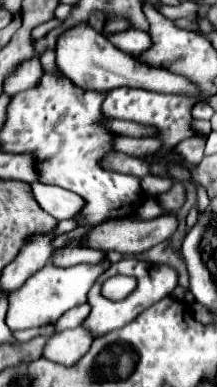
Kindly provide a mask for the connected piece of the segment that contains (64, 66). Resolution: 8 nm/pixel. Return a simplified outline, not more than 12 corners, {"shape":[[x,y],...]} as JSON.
{"shape":[[87,23],[57,39],[77,87],[195,93],[187,77],[143,65]]}

